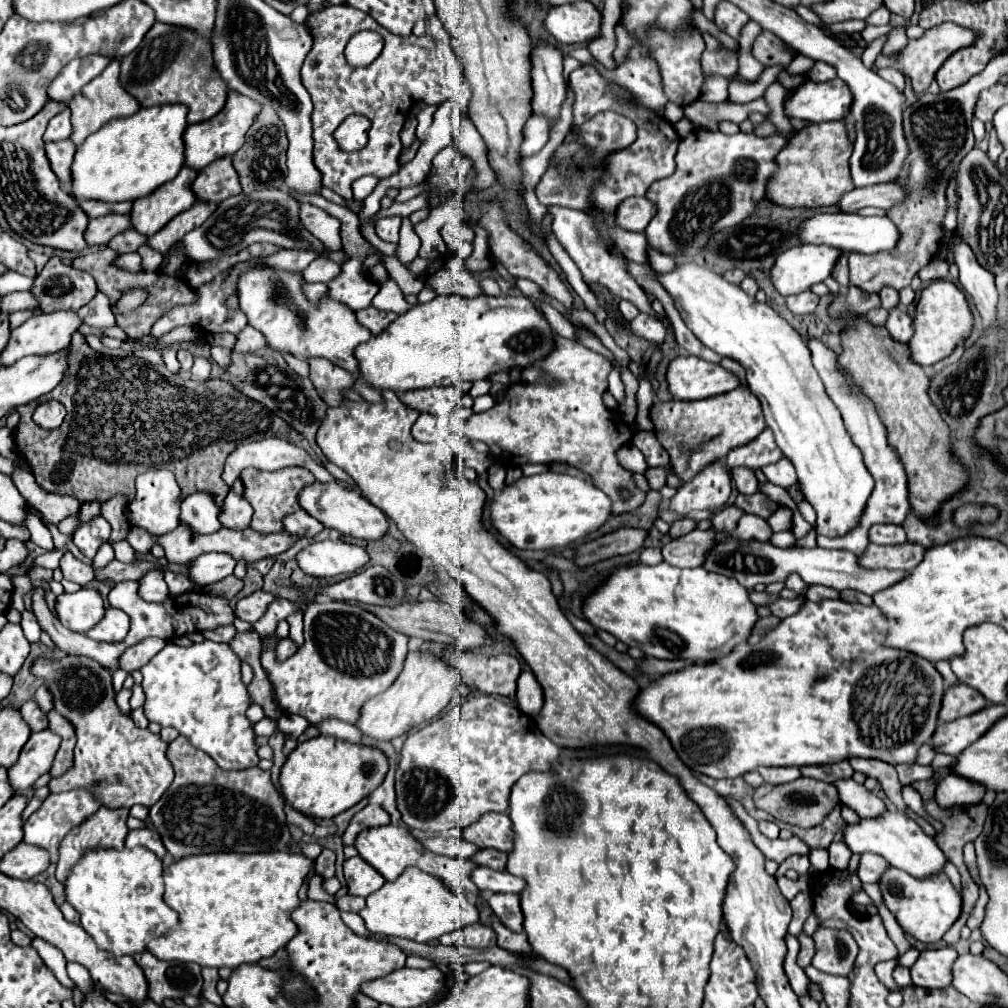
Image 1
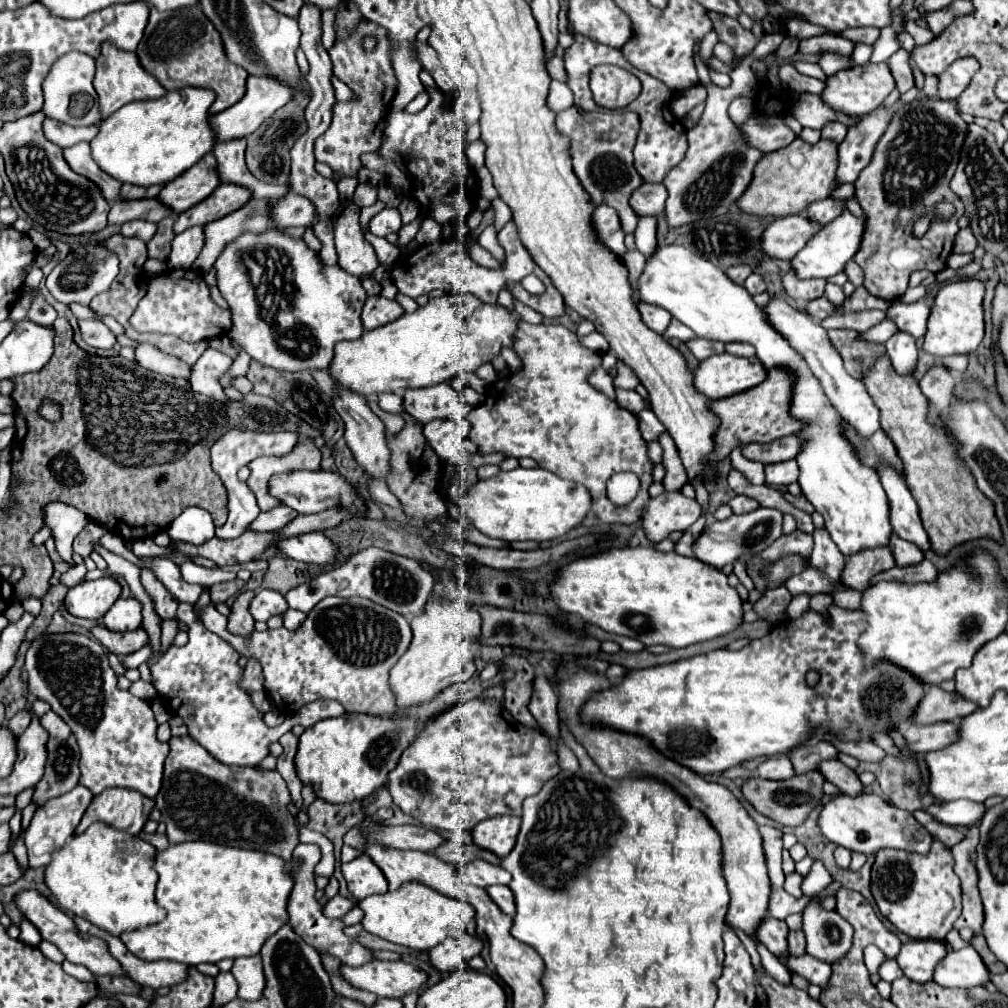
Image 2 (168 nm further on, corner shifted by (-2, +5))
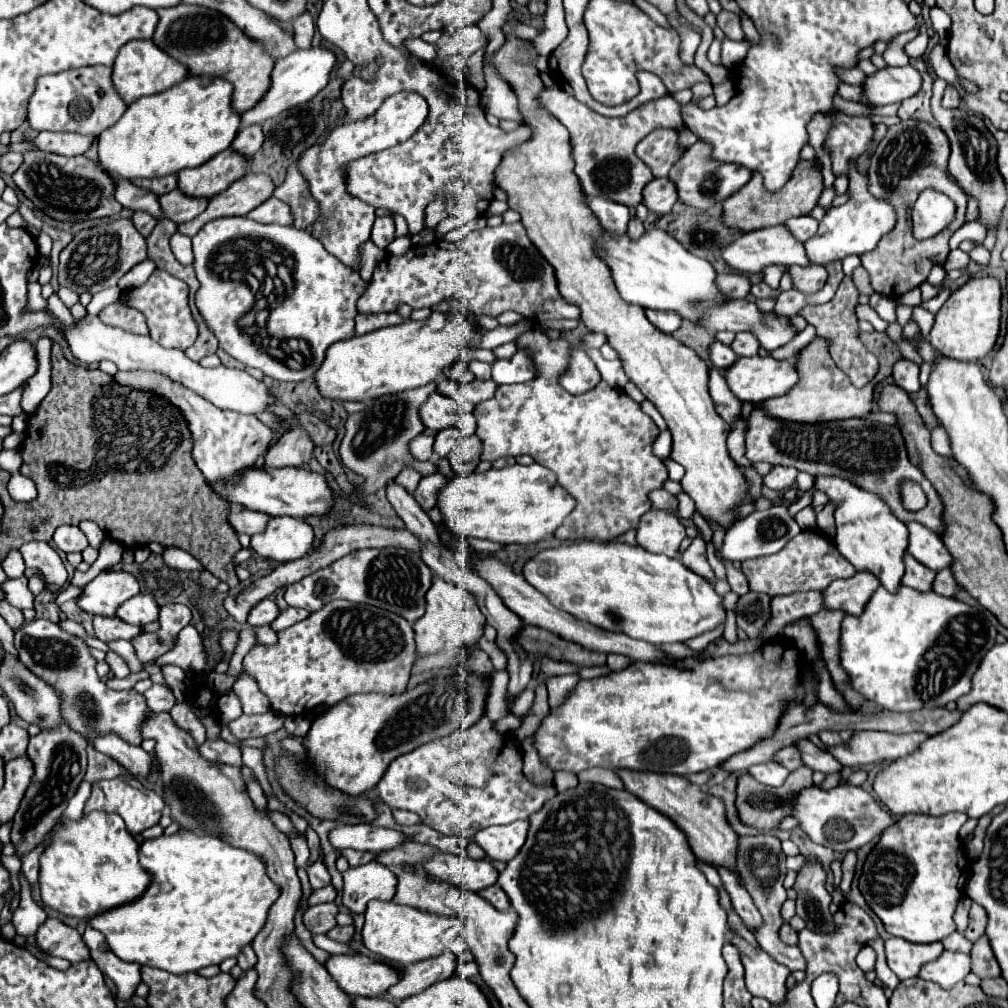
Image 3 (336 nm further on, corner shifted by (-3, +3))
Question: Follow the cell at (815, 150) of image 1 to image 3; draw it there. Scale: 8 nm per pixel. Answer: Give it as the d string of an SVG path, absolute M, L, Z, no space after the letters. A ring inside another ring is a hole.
M801 161L797 165L797 169L793 171L793 177L787 181L787 185L779 193L767 193L763 189L761 175L753 173L753 177L747 185L743 185L737 193L729 195L723 201L721 221L725 221L725 225L729 225L729 229L737 229L737 231L743 231L743 233L753 231L753 229L783 225L791 217L809 215L809 211L817 205L817 201L821 197L821 191L823 191L821 171L813 169L807 161Z

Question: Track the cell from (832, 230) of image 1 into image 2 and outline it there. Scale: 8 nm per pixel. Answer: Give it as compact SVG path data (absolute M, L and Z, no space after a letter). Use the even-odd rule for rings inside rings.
M806 215L776 219L762 237L762 251L774 259L790 261L824 225L812 223Z

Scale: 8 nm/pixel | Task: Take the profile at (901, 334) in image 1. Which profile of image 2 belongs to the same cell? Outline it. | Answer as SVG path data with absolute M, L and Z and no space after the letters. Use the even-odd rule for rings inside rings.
M896 331L886 343L884 343L888 357L892 359L894 369L900 375L912 373L916 367L916 359L918 359L918 349L916 349L916 339L906 333L906 331Z

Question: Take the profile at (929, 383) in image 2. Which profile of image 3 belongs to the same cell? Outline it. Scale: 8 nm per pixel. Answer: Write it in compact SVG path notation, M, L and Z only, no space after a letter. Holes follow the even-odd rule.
M935 427L933 431L931 431L931 443L933 443L933 449L939 453L939 455L945 455L945 457L953 457L951 453L949 453L949 437L945 437L945 431L943 431L943 427Z

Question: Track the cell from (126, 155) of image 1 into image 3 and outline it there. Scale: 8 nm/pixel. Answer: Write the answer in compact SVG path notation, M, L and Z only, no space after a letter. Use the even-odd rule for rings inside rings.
M191 75L167 91L141 97L127 107L125 115L113 127L99 135L99 163L109 173L129 181L135 177L165 177L187 167L199 167L217 153L225 151L241 127L241 115L233 109L231 99L233 85L223 77L213 75Z

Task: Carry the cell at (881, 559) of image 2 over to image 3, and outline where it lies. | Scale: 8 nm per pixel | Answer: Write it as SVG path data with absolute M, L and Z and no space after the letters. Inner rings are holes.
M867 571L855 573L849 579L837 579L823 591L823 607L829 611L841 609L847 615L859 617L877 587L877 577Z

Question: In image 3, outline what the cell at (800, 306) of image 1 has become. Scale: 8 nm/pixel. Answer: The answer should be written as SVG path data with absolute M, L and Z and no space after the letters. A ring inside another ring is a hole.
M807 265L807 267L789 267L789 273L793 277L793 287L797 287L803 293L817 293L825 281L827 271L821 269L821 265Z

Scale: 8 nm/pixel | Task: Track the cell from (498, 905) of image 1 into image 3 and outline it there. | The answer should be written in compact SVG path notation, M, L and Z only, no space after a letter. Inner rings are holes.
M491 885L491 887L487 887L487 889L481 889L481 891L477 891L485 901L489 901L495 909L499 909L499 911L507 911L509 907L511 907L511 903L509 903L509 897L503 893L503 889L499 887L499 885Z

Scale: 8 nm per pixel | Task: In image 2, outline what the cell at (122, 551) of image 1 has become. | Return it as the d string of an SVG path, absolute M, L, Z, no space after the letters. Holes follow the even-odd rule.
M140 567L140 583L144 585L146 593L152 597L152 601L156 603L156 613L162 617L162 619L168 619L168 617L176 617L176 609L178 609L178 603L176 599L172 597L172 593L164 587L164 583L158 581L156 573L148 567Z

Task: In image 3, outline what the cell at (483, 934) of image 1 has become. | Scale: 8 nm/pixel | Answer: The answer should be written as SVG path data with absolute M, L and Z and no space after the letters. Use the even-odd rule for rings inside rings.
M445 951L439 957L413 963L403 967L401 971L401 981L389 989L389 993L383 993L381 999L391 999L391 1001L401 1001L405 997L417 995L431 987L437 981L453 977L457 971L457 957L451 951Z

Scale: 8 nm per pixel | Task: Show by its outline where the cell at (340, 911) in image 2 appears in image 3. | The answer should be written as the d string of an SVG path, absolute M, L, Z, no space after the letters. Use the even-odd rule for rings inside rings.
M321 903L321 905L313 905L305 911L303 923L313 935L315 933L327 933L329 929L333 929L337 925L335 915L337 915L335 903Z

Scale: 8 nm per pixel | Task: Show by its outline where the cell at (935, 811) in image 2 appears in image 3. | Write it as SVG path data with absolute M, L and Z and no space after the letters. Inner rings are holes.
M949 813L941 817L903 815L899 821L895 821L895 825L881 833L877 845L871 849L863 863L859 891L863 893L873 913L883 921L889 935L901 937L911 943L935 943L955 931L953 913L963 895L965 881L971 869L969 859L963 853L963 843L959 839L959 829L965 821L965 813Z

